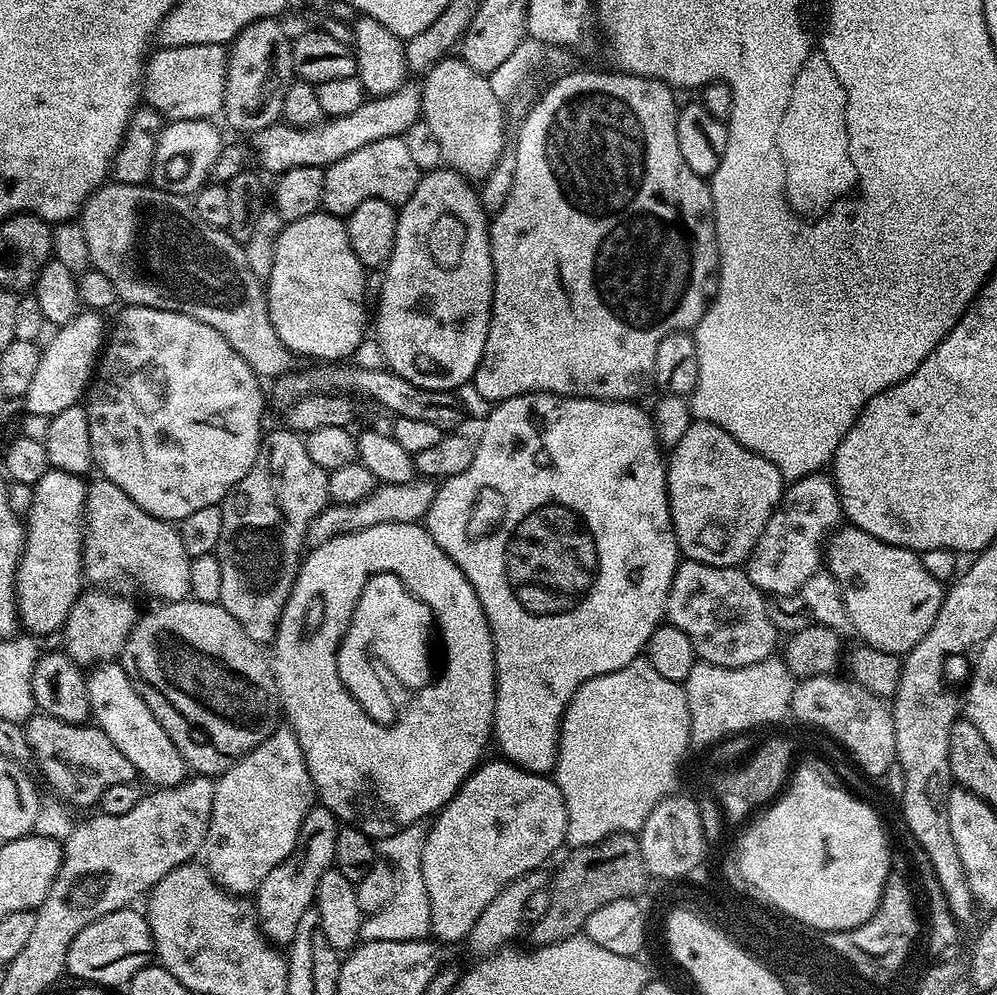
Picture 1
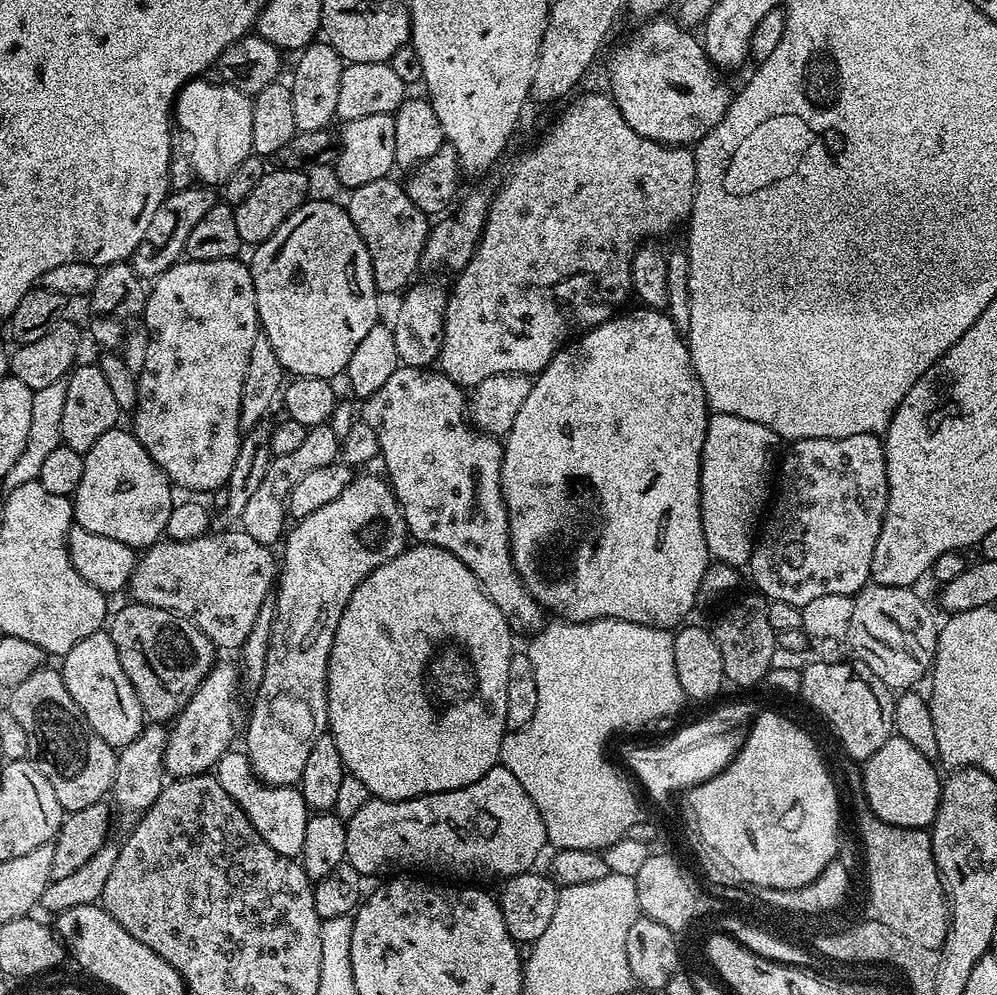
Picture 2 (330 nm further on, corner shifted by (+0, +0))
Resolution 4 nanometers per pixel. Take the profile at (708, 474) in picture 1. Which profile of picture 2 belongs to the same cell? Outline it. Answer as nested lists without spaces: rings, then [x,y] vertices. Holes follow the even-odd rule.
[[[712,412],[711,415],[709,415],[708,425],[706,426],[706,440],[702,446],[702,454],[700,455],[700,517],[702,518],[702,530],[706,538],[708,555],[715,563],[728,564],[732,568],[740,570],[747,565],[749,558],[752,556],[752,548],[756,545],[758,529],[761,527],[762,517],[765,515],[766,505],[770,500],[770,488],[768,492],[768,483],[770,483],[771,480],[773,483],[774,480],[774,460],[772,464],[772,455],[776,452],[776,444],[778,445],[778,437],[766,426],[762,426],[758,422],[750,422],[746,418],[738,418],[734,414],[722,414],[721,412]]]

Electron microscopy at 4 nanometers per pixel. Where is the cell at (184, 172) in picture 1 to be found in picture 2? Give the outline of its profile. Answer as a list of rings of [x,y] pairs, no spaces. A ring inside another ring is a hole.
[[[208,78],[189,80],[176,93],[174,120],[192,139],[190,162],[196,167],[196,178],[201,185],[223,186],[226,178],[246,157],[253,155],[254,110],[252,97],[227,82],[211,84]]]

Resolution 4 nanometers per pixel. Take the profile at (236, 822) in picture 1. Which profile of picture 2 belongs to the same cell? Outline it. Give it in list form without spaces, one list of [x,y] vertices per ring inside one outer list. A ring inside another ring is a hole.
[[[353,500],[341,504],[326,502],[326,506],[314,510],[314,514],[295,521],[283,537],[284,560],[282,556],[278,564],[278,583],[274,588],[274,618],[270,646],[266,650],[266,670],[262,670],[262,682],[254,689],[253,696],[256,697],[248,716],[246,755],[256,779],[265,784],[299,785],[310,746],[314,746],[328,722],[328,659],[342,610],[346,610],[350,594],[354,594],[358,585],[378,567],[376,560],[383,564],[387,562],[384,552],[360,548],[360,540],[352,536],[360,520],[368,520],[368,516],[356,512]]]

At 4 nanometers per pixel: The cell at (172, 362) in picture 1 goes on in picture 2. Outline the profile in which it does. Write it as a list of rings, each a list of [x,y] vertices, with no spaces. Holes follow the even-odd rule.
[[[181,259],[170,266],[162,275],[151,281],[148,288],[148,300],[144,304],[142,321],[144,328],[152,335],[152,341],[144,352],[144,369],[139,369],[136,377],[136,406],[131,409],[132,424],[130,430],[142,442],[146,454],[168,476],[169,481],[177,489],[189,488],[189,493],[212,492],[215,488],[223,489],[230,478],[230,470],[234,470],[234,461],[238,458],[242,429],[240,426],[240,407],[242,406],[242,378],[246,378],[246,362],[250,358],[250,350],[254,346],[254,338],[258,334],[256,318],[256,295],[254,294],[254,278],[252,269],[243,259],[230,260],[190,260]]]

